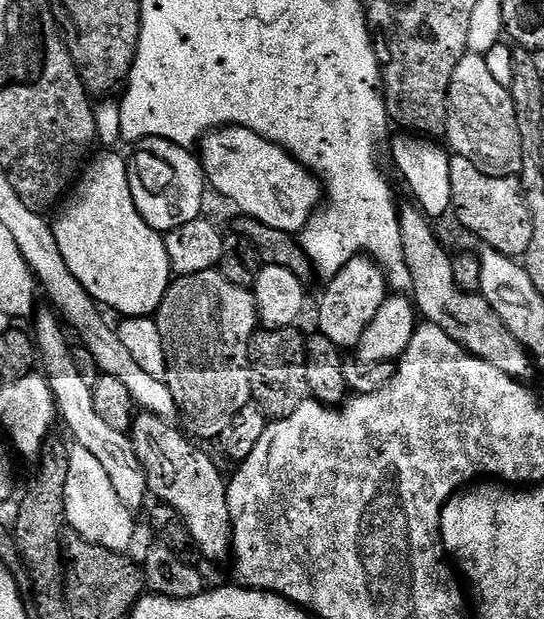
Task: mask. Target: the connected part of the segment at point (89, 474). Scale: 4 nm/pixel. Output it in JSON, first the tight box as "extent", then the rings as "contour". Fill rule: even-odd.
{"extent":[63,445,136,552],"contour":[[[78,445],[69,451],[69,477],[65,481],[63,504],[67,510],[66,526],[80,539],[93,545],[101,545],[110,551],[130,552],[131,542],[135,539],[136,516],[117,497],[105,469],[97,462],[97,457],[89,449]]]}

